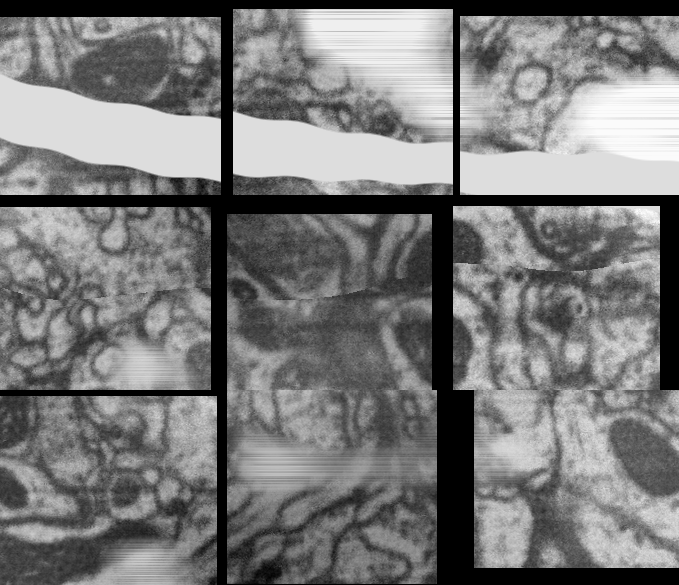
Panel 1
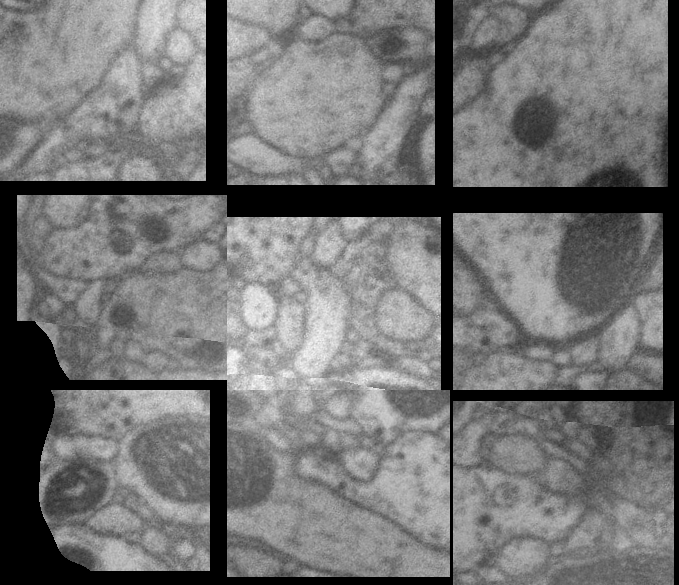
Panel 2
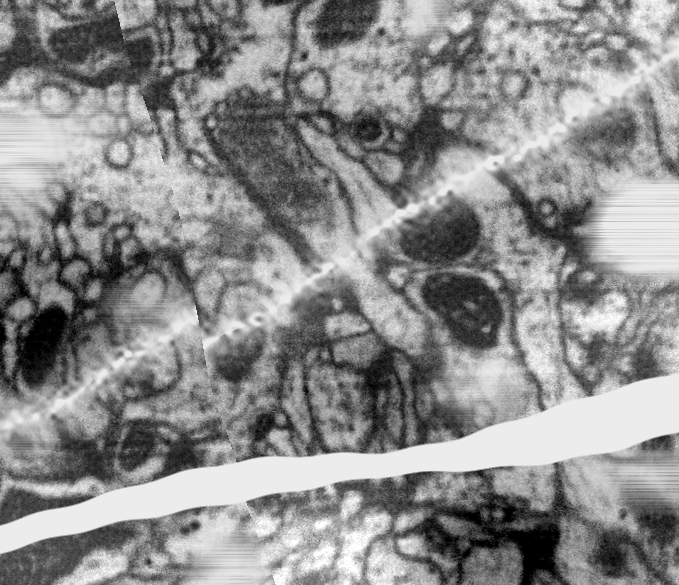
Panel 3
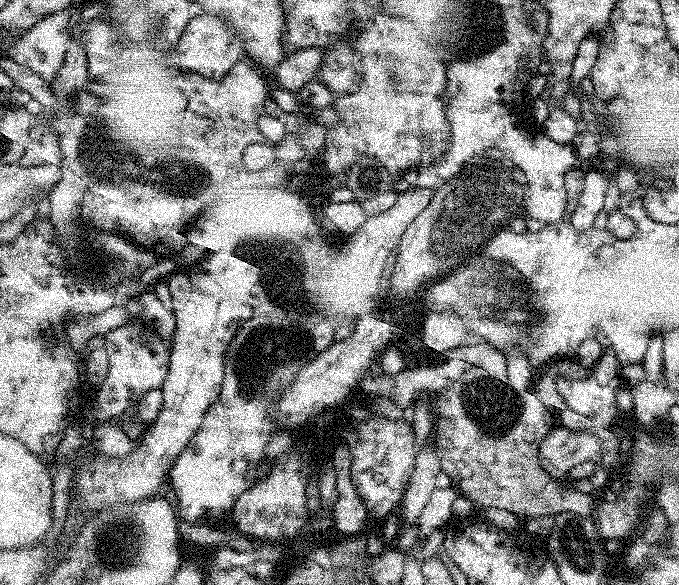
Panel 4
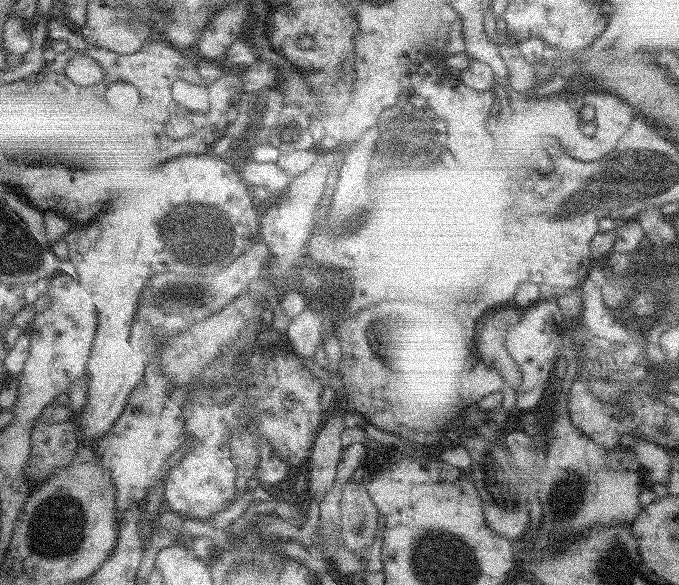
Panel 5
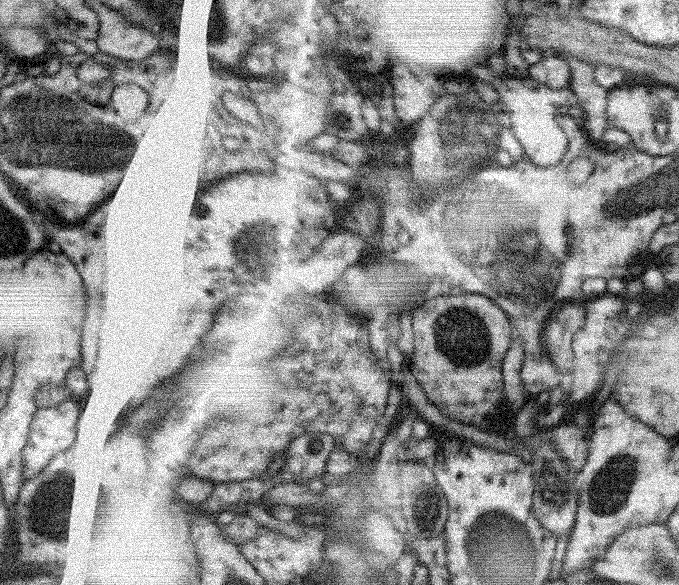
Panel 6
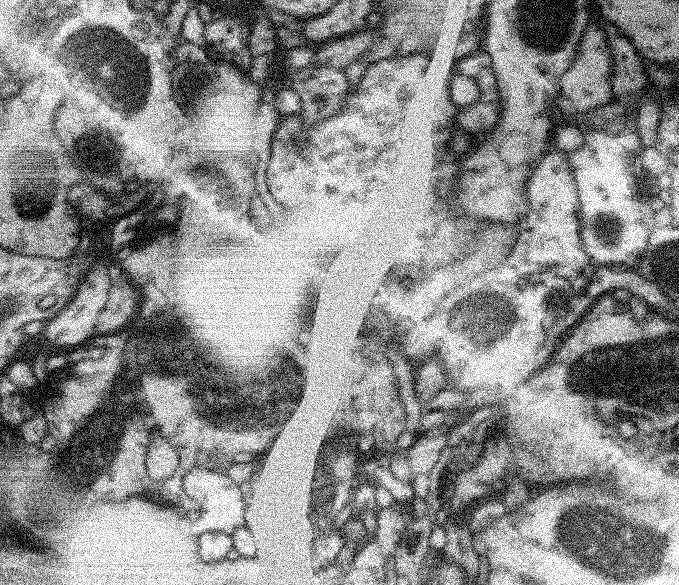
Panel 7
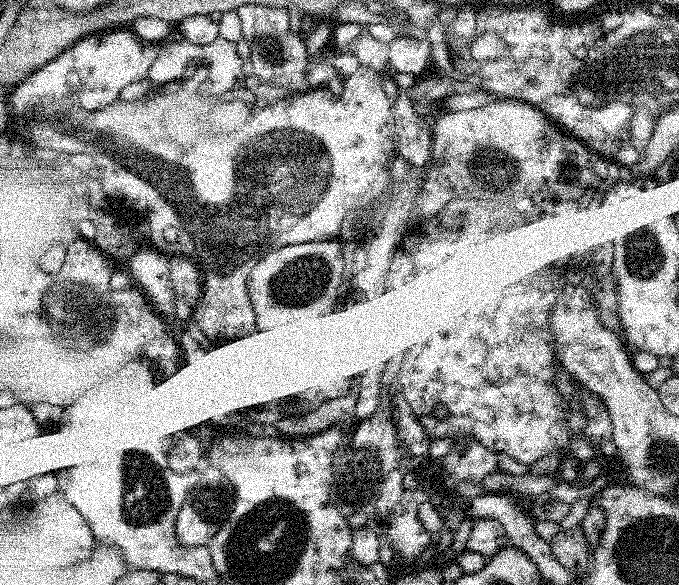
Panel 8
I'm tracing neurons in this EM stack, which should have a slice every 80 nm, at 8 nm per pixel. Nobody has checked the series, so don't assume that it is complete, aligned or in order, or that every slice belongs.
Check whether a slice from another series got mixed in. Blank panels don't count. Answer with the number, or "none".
2

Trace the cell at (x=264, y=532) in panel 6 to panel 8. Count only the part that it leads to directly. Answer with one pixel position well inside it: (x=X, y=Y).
(x=488, y=537)

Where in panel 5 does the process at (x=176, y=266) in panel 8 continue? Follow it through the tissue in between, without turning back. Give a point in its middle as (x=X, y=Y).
(x=491, y=349)

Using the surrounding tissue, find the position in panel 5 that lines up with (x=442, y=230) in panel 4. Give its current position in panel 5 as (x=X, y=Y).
(x=367, y=184)

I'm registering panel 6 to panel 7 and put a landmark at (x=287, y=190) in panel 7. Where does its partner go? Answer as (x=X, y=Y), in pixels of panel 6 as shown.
(x=368, y=379)

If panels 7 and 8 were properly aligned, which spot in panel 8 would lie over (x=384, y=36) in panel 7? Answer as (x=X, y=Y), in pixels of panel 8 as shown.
(x=533, y=481)

